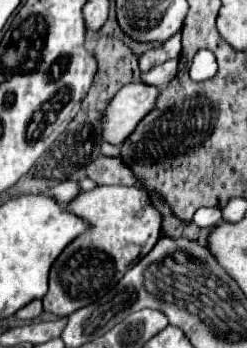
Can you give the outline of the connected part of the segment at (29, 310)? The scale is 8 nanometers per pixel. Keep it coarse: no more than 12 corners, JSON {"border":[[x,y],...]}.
{"border":[[42,300],[26,304],[16,312],[22,320],[34,320],[42,312]]}

